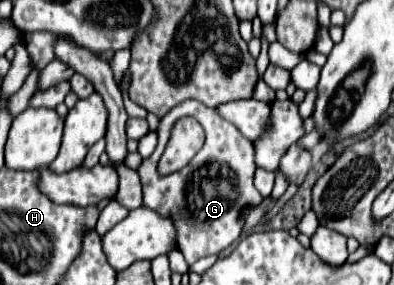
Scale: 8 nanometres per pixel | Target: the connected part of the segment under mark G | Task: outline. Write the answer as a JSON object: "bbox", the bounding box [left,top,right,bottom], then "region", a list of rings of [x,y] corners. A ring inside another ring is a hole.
{"bbox":[137,99,263,265],"region":[[[187,99],[175,105],[175,109],[171,109],[159,121],[157,135],[159,143],[153,155],[143,159],[137,169],[143,183],[143,205],[159,211],[161,215],[173,217],[177,227],[179,251],[185,255],[185,261],[193,265],[197,259],[215,255],[229,247],[233,241],[237,241],[243,229],[243,211],[249,205],[263,201],[263,197],[253,185],[253,143],[247,141],[235,125],[221,119],[215,109],[207,109],[203,103],[195,99]],[[185,115],[191,115],[197,121],[201,121],[201,127],[205,131],[205,143],[201,151],[191,159],[191,163],[185,165],[181,171],[173,175],[159,175],[157,161],[165,149],[167,133],[171,131],[171,125]]]}

